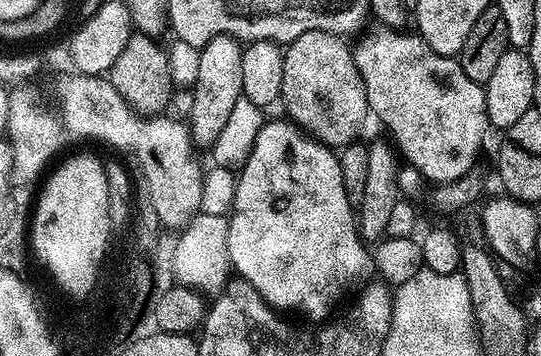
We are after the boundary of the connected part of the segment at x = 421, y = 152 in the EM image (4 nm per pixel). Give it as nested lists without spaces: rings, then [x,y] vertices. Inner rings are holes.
[[[374,26],[371,32],[365,32],[357,37],[358,45],[355,43],[352,51],[356,70],[364,82],[367,109],[373,115],[375,112],[390,127],[399,146],[397,149],[410,159],[407,160],[409,165],[417,169],[423,181],[430,183],[431,180],[439,186],[453,184],[475,167],[474,155],[490,128],[485,87],[472,82],[455,57],[436,54],[436,50],[432,50],[432,46],[428,46],[428,42],[424,42],[424,38],[413,31]]]

